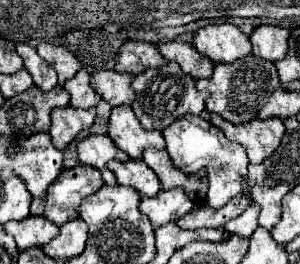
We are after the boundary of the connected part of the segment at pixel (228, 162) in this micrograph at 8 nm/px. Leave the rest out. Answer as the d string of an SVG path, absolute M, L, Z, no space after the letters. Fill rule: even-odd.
M186 115L186 117L180 117L178 121L174 121L172 125L168 125L162 131L162 135L166 139L166 151L170 153L172 163L180 171L196 173L196 171L204 169L208 173L208 181L210 181L212 189L208 191L206 201L210 207L214 207L214 209L222 207L240 193L240 179L246 175L246 167L248 167L246 151L242 149L242 145L228 141L224 137L224 133L218 127L214 127L210 121L206 121L200 115Z

